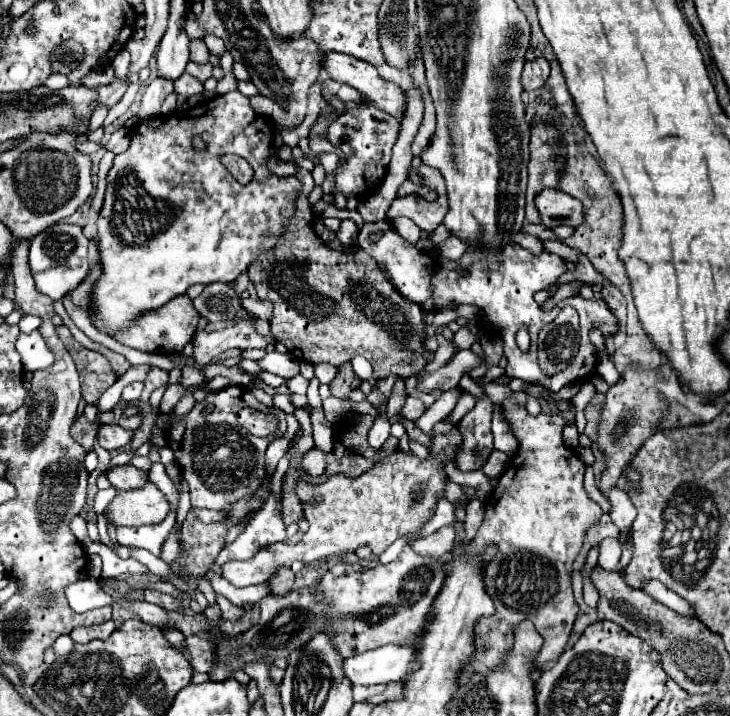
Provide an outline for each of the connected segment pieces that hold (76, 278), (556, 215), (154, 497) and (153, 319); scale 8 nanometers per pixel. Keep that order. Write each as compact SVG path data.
M54 224L52 228L36 234L36 238L30 240L30 268L38 292L52 300L64 300L64 296L70 294L88 274L88 242L90 240L76 224Z
M544 188L534 202L542 218L542 224L548 228L558 224L576 228L582 222L582 204L562 190Z
M146 482L140 488L118 492L106 508L106 516L116 526L144 526L156 524L166 518L170 504L154 482Z
M188 294L172 298L168 304L164 304L160 310L154 310L152 314L144 314L132 330L126 330L124 334L114 334L118 342L124 346L132 346L142 352L156 352L156 354L178 354L182 348L192 340L198 326L198 312L192 306L192 298Z

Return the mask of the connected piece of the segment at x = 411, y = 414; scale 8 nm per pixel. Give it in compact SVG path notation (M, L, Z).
M408 398L406 400L406 404L404 404L404 408L402 408L402 416L406 416L408 420L418 420L422 414L424 414L424 404L422 404L422 400L418 400L418 398Z

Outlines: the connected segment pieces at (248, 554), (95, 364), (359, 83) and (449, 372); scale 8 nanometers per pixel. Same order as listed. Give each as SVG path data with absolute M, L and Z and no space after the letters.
M270 494L264 510L260 510L260 514L256 514L246 524L244 532L218 554L216 564L224 564L228 560L250 560L260 548L286 540L286 528L280 516L280 508L276 508L274 504L276 498Z
M64 324L58 326L58 336L76 362L82 384L82 398L86 400L86 404L96 404L98 396L116 382L110 362L102 354L92 352L82 344L78 344Z
M324 52L322 68L330 74L332 80L338 80L342 84L356 88L372 102L378 102L378 106L384 112L402 120L406 94L398 86L394 86L392 82L382 80L372 64L352 58L348 54Z
M458 350L458 352L454 352L454 356L440 370L436 370L432 374L426 374L422 380L418 376L418 388L422 392L430 392L434 388L440 388L440 390L456 388L460 378L464 374L470 374L484 360L486 360L486 356L478 356L472 350Z

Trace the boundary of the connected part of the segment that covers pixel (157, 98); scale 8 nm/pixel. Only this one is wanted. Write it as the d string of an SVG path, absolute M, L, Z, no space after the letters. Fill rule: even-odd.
M154 78L150 82L150 86L146 88L144 96L142 96L142 104L140 104L140 112L136 114L142 120L148 120L148 118L156 118L160 116L160 106L164 102L164 98L174 90L174 82L166 80L166 78Z

